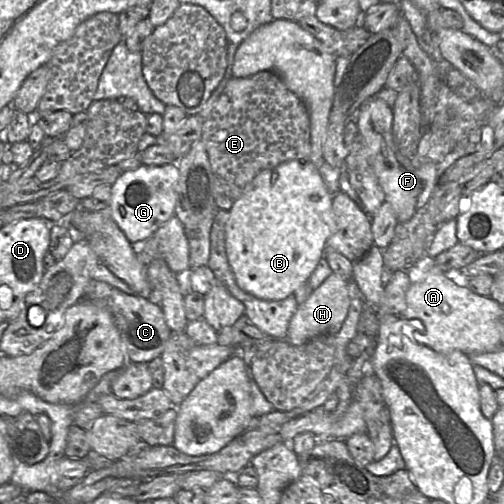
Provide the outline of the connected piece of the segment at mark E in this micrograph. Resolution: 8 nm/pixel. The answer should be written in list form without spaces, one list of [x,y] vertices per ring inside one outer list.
[[[261,71],[250,77],[232,77],[204,122],[202,142],[214,175],[216,205],[219,209],[229,211],[245,187],[263,170],[275,168],[290,160],[310,161],[310,118],[303,101],[287,88],[276,73]]]

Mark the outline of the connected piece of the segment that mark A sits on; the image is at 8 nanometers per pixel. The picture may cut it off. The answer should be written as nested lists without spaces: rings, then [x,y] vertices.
[[[435,264],[425,273],[414,265],[408,273],[412,283],[406,293],[406,309],[401,316],[421,320],[424,324],[424,333],[415,332],[412,335],[416,342],[441,353],[459,350],[468,355],[492,352],[503,346],[503,309],[491,296],[474,293],[467,287],[467,280],[457,279],[461,277],[459,272],[445,273]]]

